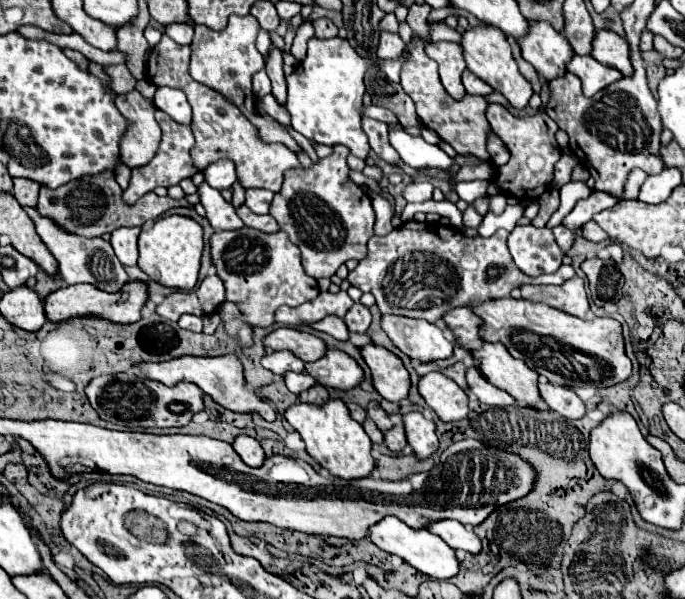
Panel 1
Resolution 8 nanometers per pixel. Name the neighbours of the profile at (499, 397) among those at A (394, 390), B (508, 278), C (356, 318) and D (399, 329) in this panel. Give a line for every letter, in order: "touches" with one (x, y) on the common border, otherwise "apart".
A: apart
B: apart
C: apart
D: apart

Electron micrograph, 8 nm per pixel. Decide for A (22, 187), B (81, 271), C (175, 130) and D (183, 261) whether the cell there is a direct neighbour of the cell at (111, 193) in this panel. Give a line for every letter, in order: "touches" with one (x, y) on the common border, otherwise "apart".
A: touches (37, 197)
B: touches (63, 228)
C: touches (133, 202)
D: touches (151, 220)

